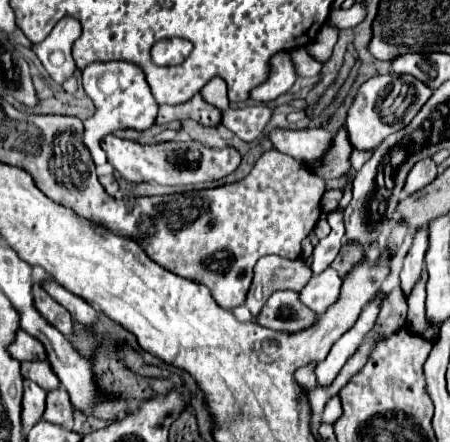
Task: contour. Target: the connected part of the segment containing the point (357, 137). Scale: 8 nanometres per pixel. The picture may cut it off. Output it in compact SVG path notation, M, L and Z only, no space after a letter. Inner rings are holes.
M385 74L385 76L373 76L371 80L367 80L357 96L355 96L355 102L353 106L349 108L349 116L347 116L347 134L349 134L349 142L355 150L375 150L389 134L397 132L397 130L403 130L411 118L415 118L415 114L421 110L421 106L429 100L429 96L433 94L431 88L427 88L425 84L417 82L415 86L411 86L411 94L417 94L417 102L409 102L409 104L401 104L401 108L393 108L391 110L391 104L385 102L385 98L391 94L389 86L393 82L393 76L391 74Z

